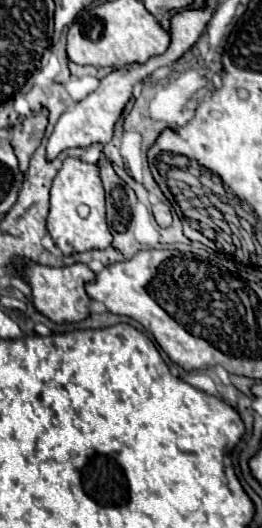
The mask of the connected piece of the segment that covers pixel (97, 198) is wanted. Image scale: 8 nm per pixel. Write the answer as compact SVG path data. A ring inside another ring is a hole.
M67 158L63 162L51 188L51 210L47 218L47 230L65 256L93 248L107 248L111 244L113 236L105 222L105 192L99 178L99 168L95 164L83 162L79 158ZM79 204L87 204L91 208L91 214L87 218L79 218Z

